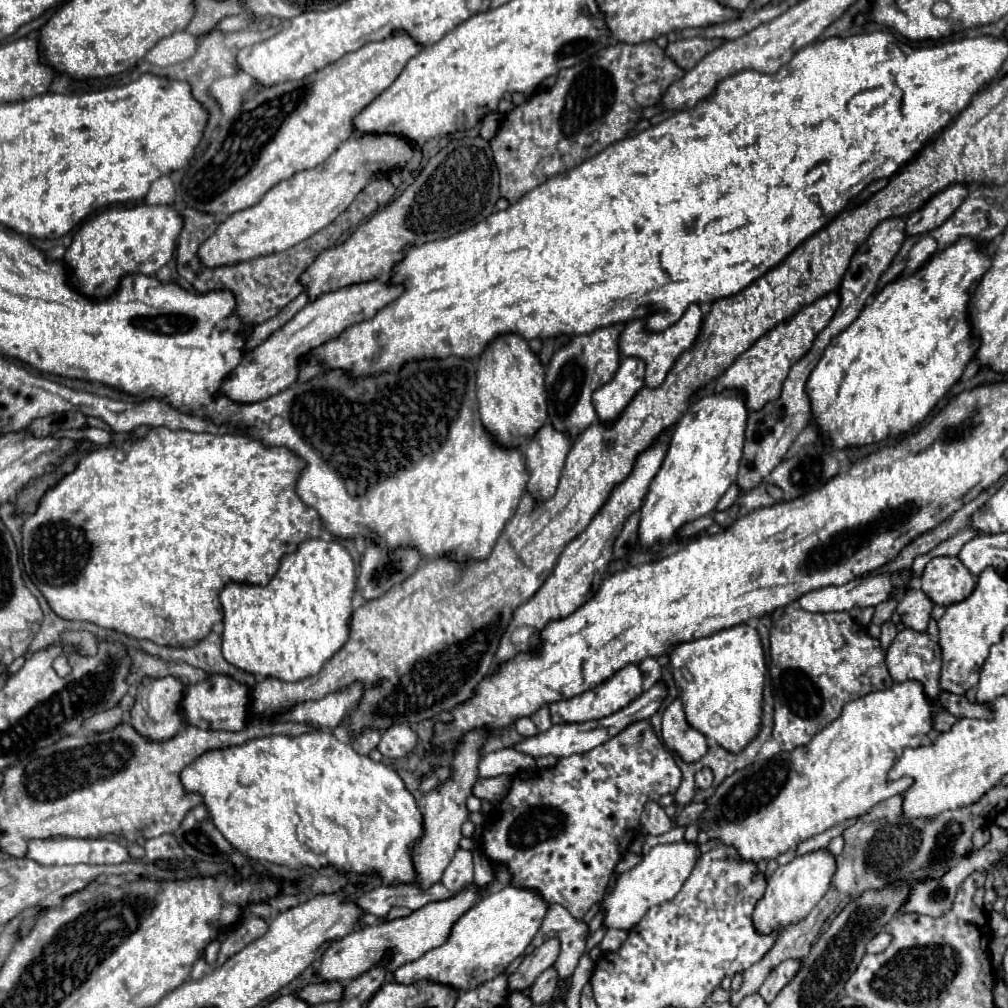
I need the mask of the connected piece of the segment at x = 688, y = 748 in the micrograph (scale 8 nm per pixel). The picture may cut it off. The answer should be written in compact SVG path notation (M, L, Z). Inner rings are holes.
M680 699L672 701L664 711L662 741L670 751L678 753L686 763L702 759L708 751L706 737L688 725Z

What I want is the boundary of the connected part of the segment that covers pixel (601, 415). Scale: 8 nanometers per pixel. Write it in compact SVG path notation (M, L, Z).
M624 357L612 381L594 391L592 405L596 409L598 421L602 425L614 423L642 387L644 387L644 361L638 357Z

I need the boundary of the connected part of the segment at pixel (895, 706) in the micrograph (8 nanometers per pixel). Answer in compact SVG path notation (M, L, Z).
M918 681L894 683L886 691L868 693L860 699L846 703L842 707L842 725L838 717L834 723L818 731L808 745L796 747L790 753L782 751L774 759L756 759L752 765L724 779L716 787L714 795L706 799L706 809L698 819L698 829L702 829L708 839L720 845L732 845L738 857L748 863L758 863L762 859L770 861L782 853L794 851L798 843L818 833L824 833L830 827L842 825L852 817L864 815L876 803L888 797L904 793L912 785L912 779L904 777L894 783L888 783L886 775L896 763L896 759L900 759L906 747L922 745L922 737L932 729L932 713L936 713L938 709L948 709L954 717L992 717L988 705L968 703L964 695L940 693L938 703L930 703Z

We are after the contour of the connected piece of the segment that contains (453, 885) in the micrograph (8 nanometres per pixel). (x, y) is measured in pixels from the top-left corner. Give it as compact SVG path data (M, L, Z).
M458 849L454 859L450 861L448 869L444 871L444 877L442 877L442 885L454 893L458 893L460 889L464 889L466 885L472 883L472 853L470 851L464 851L464 849Z

